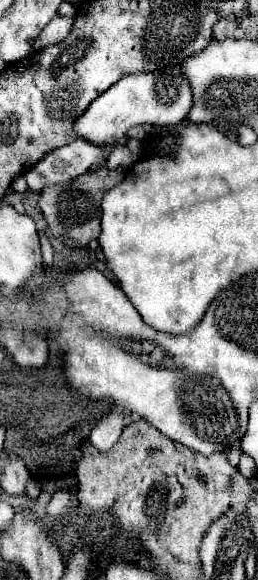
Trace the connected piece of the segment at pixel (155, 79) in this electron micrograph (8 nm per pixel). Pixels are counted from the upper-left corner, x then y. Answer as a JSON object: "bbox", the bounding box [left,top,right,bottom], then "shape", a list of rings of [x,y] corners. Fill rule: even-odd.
{"bbox":[75,67,193,145],"shape":[[[171,67],[167,71],[155,71],[155,73],[135,73],[135,75],[123,75],[107,93],[101,93],[93,105],[87,107],[87,113],[83,117],[75,119],[75,135],[79,139],[87,139],[95,145],[113,145],[117,139],[121,139],[127,129],[135,125],[177,125],[181,123],[193,103],[191,87],[181,77],[173,77],[179,73],[179,67]]]}

